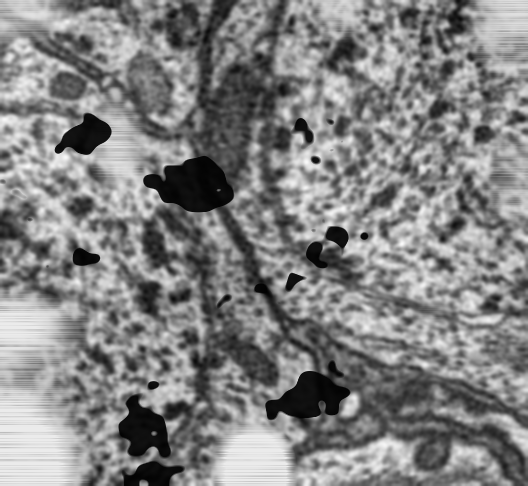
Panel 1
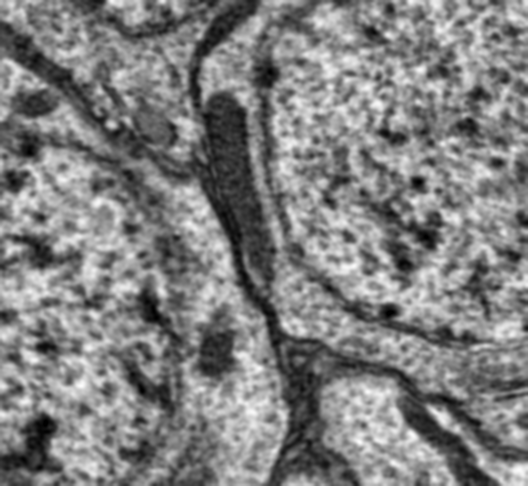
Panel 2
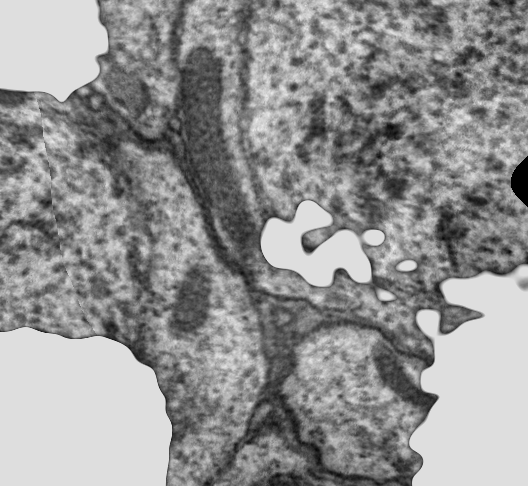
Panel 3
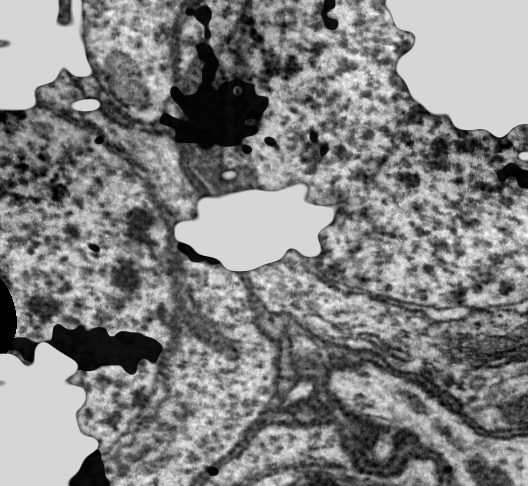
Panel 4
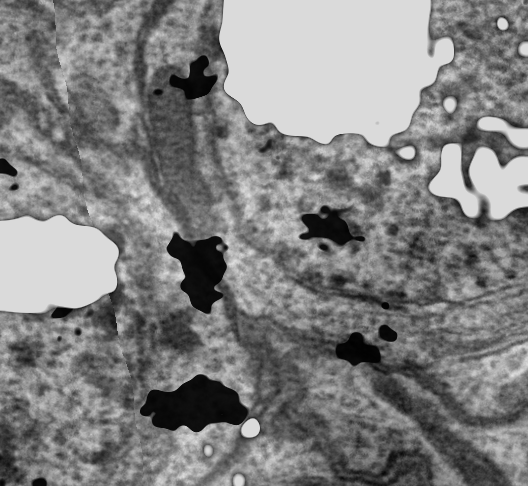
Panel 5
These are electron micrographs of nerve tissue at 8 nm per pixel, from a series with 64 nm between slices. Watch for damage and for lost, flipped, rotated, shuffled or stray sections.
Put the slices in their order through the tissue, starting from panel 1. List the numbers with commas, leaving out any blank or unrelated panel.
1, 4, 5, 2, 3

